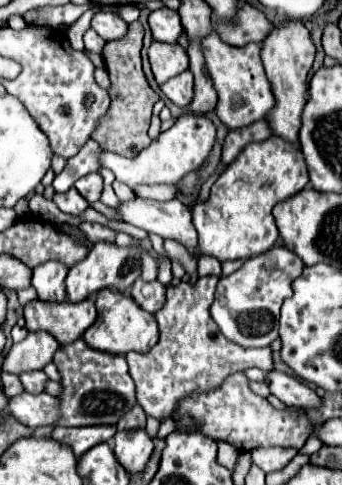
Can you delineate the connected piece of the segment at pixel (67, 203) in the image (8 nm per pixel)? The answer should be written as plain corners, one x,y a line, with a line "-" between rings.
71,187
67,193
55,193
53,203
63,213
71,213
71,215
79,215
79,213
83,213
83,209
87,209
87,201
77,193
75,187

